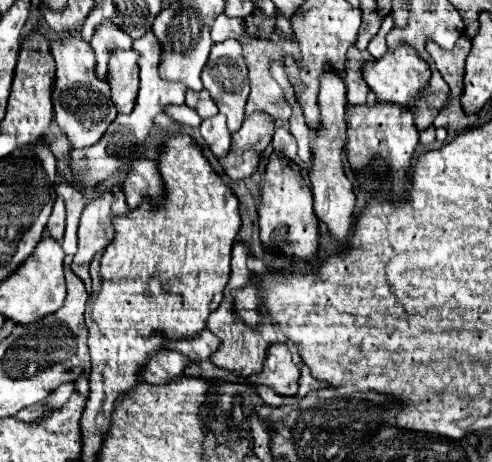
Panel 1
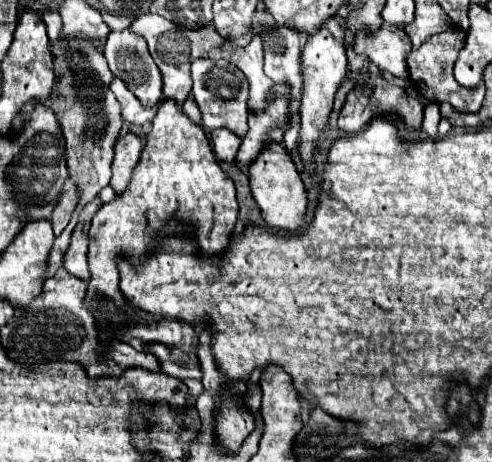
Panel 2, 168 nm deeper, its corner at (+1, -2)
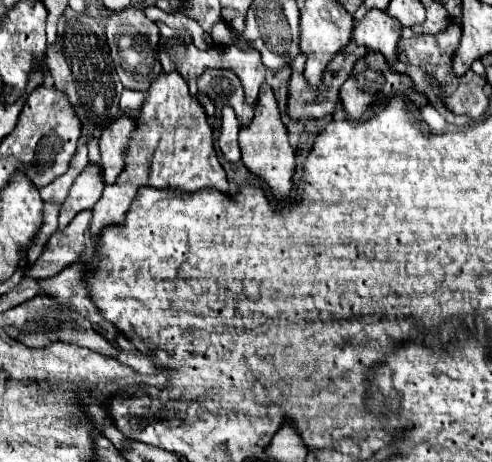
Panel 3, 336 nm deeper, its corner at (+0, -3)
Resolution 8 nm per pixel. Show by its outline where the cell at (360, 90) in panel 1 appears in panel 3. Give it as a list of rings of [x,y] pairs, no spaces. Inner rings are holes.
[[[303,53],[297,55],[297,59],[291,61],[293,73],[291,73],[291,81],[289,81],[289,101],[287,101],[289,115],[293,119],[321,119],[325,115],[331,115],[333,109],[335,109],[335,105],[337,105],[337,99],[339,99],[339,89],[347,81],[355,59],[357,59],[355,55],[337,55],[337,59],[325,69],[321,85],[319,87],[309,87],[309,83],[303,77],[303,71],[305,71],[305,55]]]

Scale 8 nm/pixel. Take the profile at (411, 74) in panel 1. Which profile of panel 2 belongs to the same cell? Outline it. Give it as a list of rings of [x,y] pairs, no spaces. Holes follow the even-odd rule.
[[[382,24],[374,34],[360,32],[354,42],[358,54],[366,54],[380,72],[388,72],[394,78],[408,78],[408,54],[410,40],[406,32],[392,24]]]

